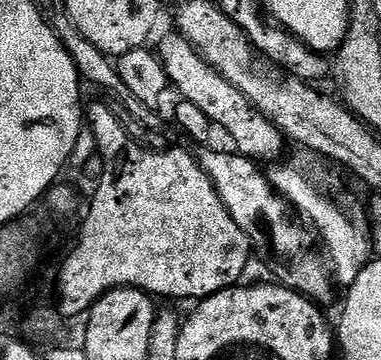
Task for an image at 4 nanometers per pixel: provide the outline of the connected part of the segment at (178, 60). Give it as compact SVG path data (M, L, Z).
M179 34L172 35L162 38L159 55L170 85L175 92L177 88L176 95L187 102L195 102L195 106L199 106L199 110L203 110L203 114L207 114L210 125L217 127L218 124L233 139L232 147L240 155L249 156L258 162L275 159L287 147L287 141L281 131L267 118L263 118L263 114L259 114L255 110L255 106L243 93L227 83L197 53L195 46L191 46L191 42L187 42L187 38L183 38Z

